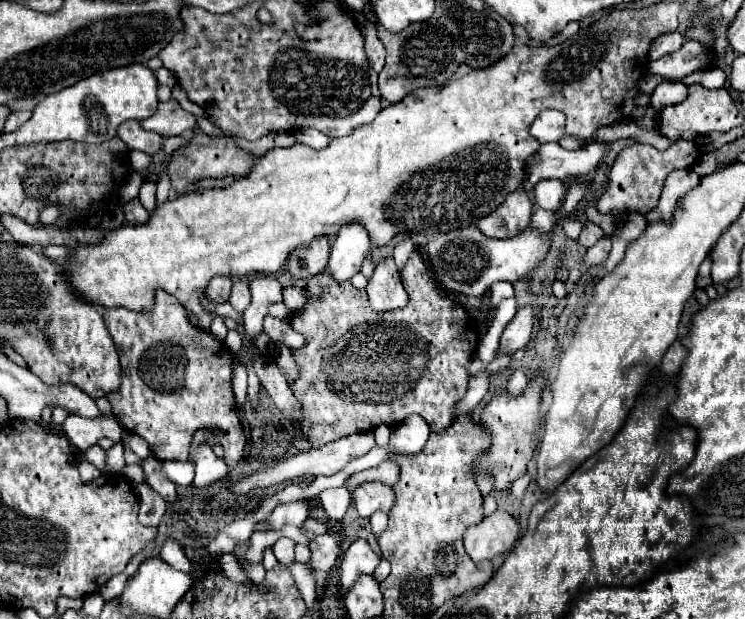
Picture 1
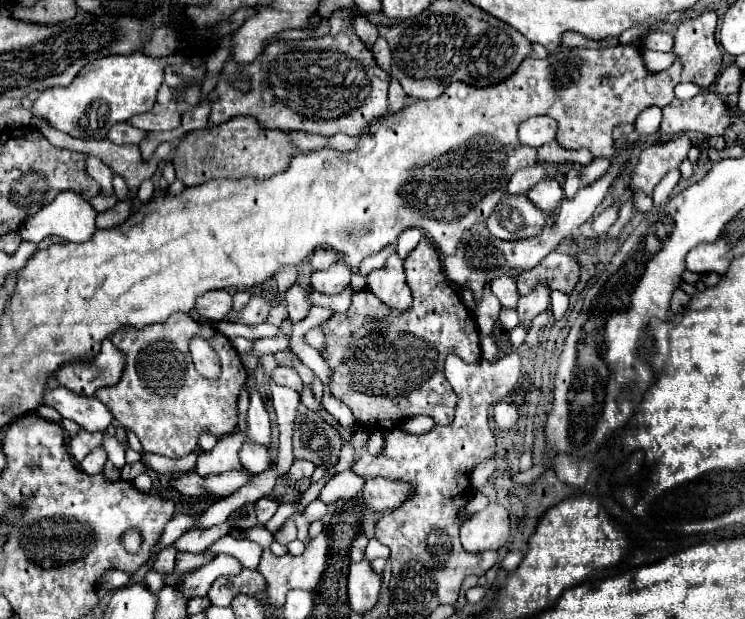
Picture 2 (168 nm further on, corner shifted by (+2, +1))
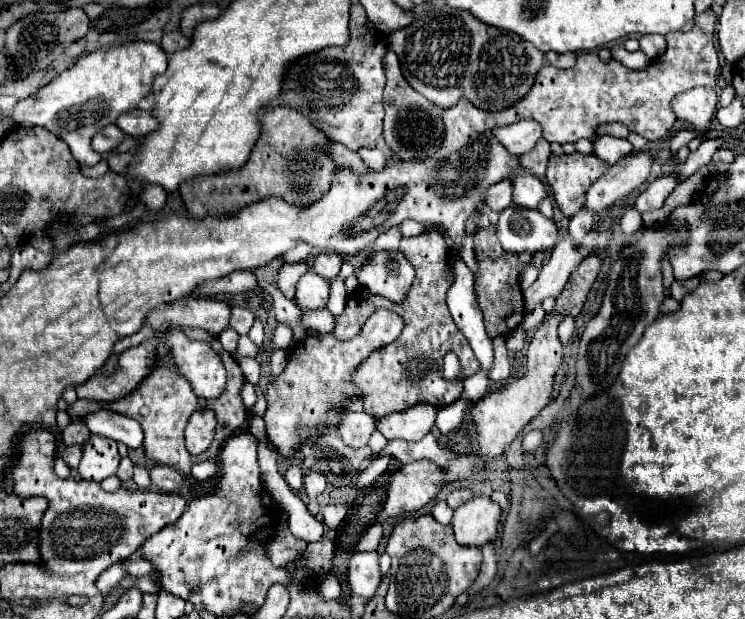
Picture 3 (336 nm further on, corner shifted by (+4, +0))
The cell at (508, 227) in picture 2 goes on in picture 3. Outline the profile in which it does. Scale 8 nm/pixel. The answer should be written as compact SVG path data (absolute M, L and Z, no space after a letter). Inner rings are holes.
M510 205L500 213L496 223L496 235L508 253L522 251L550 251L554 247L558 229L556 223L544 217L536 209L524 209Z

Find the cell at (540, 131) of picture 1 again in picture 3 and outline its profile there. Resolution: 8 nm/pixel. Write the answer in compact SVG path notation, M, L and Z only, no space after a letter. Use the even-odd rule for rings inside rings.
M518 121L508 127L494 129L494 137L512 153L512 155L524 155L530 151L536 141L542 137L542 129L536 121Z

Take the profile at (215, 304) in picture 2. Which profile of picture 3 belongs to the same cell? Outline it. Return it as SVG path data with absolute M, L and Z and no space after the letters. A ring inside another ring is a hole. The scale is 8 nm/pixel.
M214 297L206 299L178 299L174 303L160 305L146 315L146 325L154 331L162 331L168 325L172 327L202 327L218 335L230 319L230 305Z

